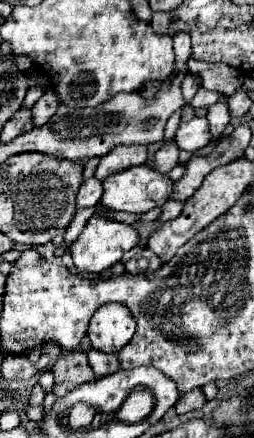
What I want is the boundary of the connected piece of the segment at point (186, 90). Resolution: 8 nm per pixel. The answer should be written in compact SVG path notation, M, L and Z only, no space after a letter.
M189 74L189 76L183 80L181 85L181 92L183 98L185 98L185 102L191 102L197 90L199 90L199 78L193 76L193 74Z

